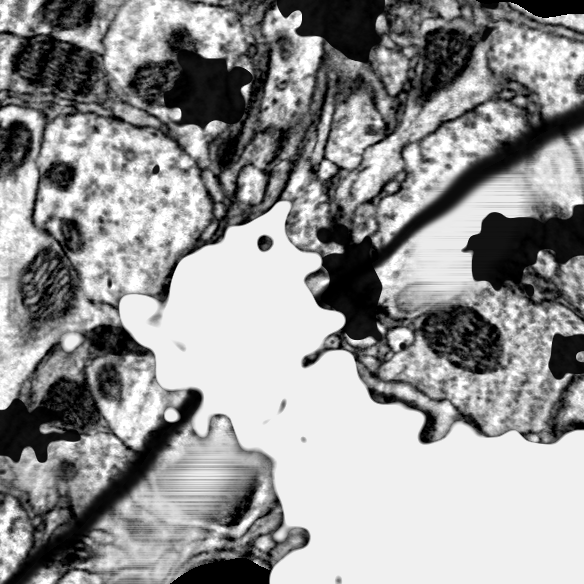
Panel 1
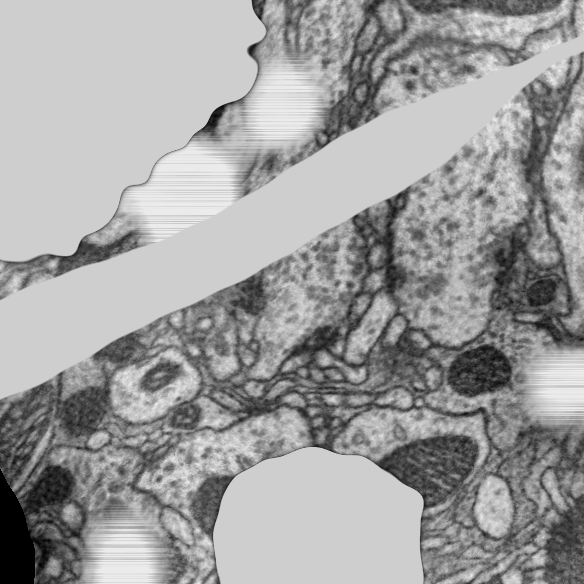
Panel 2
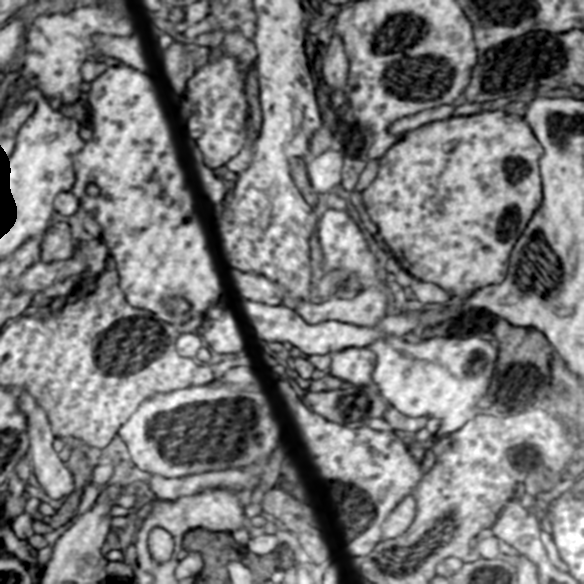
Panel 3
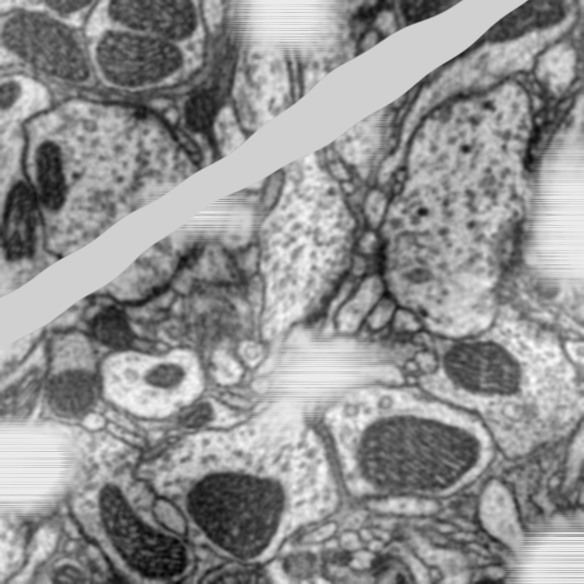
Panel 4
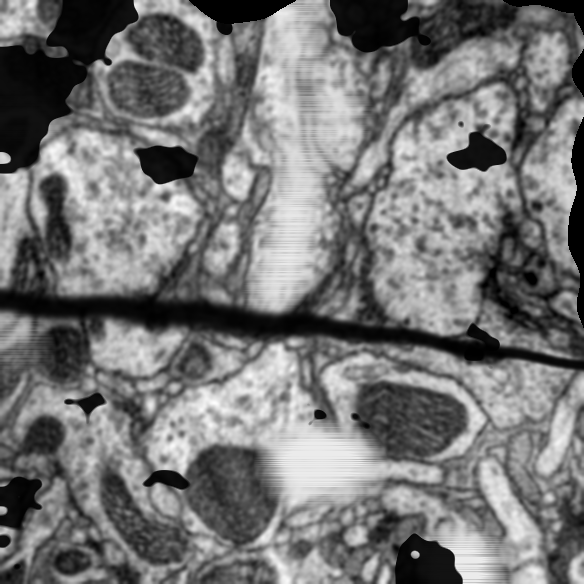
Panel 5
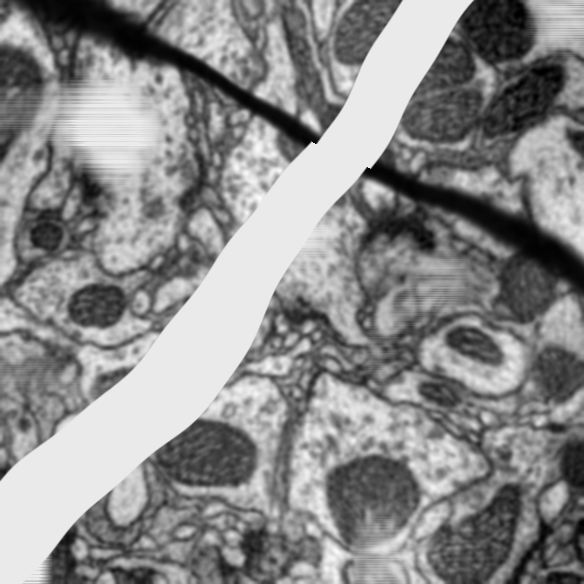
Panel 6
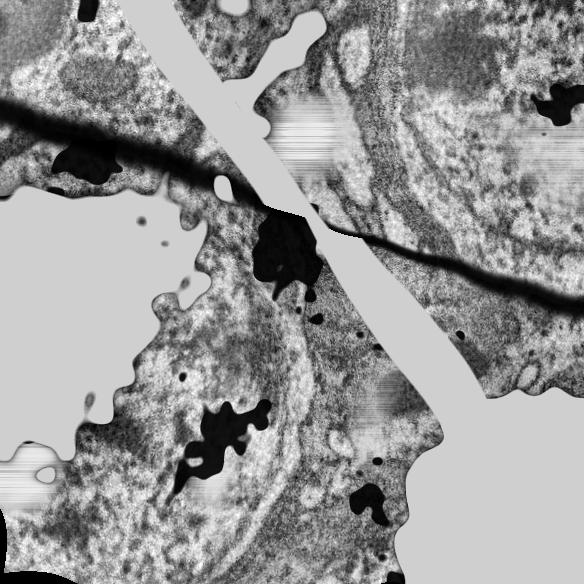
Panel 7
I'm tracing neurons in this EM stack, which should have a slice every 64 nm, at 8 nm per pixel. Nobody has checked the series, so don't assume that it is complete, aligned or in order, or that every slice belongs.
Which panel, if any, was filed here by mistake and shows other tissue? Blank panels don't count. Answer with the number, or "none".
7

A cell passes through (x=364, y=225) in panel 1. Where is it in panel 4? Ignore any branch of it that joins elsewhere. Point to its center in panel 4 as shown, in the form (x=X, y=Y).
(x=374, y=207)

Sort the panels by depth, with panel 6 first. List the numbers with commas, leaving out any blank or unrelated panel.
6, 2, 4, 5, 3, 1

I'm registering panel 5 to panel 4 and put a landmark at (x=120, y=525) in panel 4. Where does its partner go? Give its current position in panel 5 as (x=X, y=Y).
(x=120, y=508)

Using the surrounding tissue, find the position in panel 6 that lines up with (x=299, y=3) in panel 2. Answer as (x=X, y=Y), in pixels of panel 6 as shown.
(x=248, y=22)

